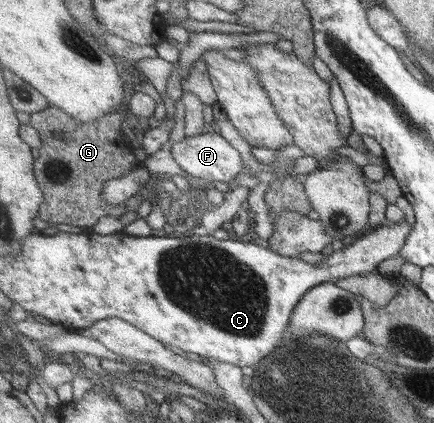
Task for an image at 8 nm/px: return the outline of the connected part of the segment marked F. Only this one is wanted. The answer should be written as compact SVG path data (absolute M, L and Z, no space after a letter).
M219 131L187 136L180 143L173 145L172 152L175 162L179 164L182 170L196 178L208 181L214 180L230 183L230 181L235 179L237 173L245 169L241 154Z

